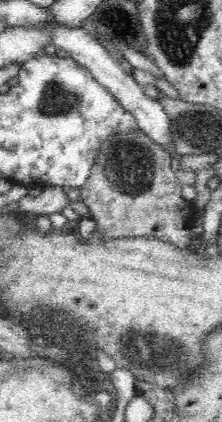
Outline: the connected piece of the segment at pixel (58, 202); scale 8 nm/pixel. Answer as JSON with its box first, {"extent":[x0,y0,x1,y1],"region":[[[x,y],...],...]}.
{"extent":[17,187,68,215],"region":[[[44,187],[42,192],[34,197],[26,195],[17,202],[18,213],[49,215],[59,212],[68,205],[68,198],[62,187]]]}

